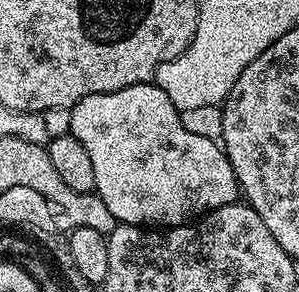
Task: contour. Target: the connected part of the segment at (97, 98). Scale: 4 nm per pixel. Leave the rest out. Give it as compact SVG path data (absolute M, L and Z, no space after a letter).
M155 83L133 85L132 87L124 87L120 91L108 91L100 95L88 95L84 99L80 99L80 103L76 103L74 108L69 110L68 117L70 117L68 131L76 139L80 139L80 143L84 143L84 148L88 150L88 156L92 158L92 172L96 174L94 192L102 200L104 207L108 207L108 211L112 211L115 222L143 227L173 227L187 224L201 217L203 213L211 213L213 209L235 204L239 200L238 180L232 171L232 163L226 158L225 148L218 141L189 132L181 122L181 115L177 107L173 105L171 99L168 99L168 95L161 90L161 87Z

